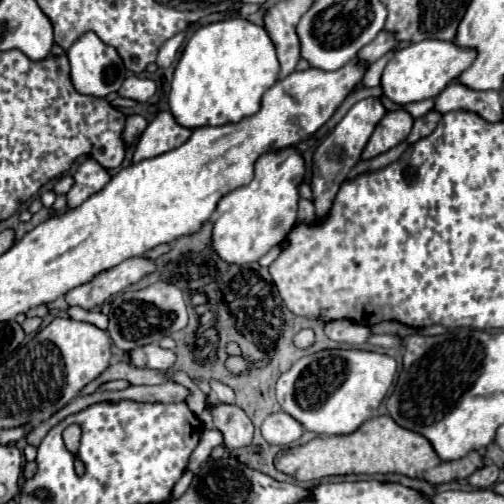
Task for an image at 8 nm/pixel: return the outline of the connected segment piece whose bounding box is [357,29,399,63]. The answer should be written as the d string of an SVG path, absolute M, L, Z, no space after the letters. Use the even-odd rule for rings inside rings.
M381 31L369 45L365 45L359 53L357 53L357 57L359 59L363 59L363 61L367 61L367 63L373 63L375 59L379 59L379 57L383 57L389 49L395 49L397 47L397 39L395 39L395 35L391 33L391 31Z

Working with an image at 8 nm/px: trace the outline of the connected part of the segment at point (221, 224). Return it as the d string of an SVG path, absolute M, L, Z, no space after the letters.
M293 149L261 155L255 163L255 179L227 193L215 211L211 249L219 259L233 265L259 261L271 247L275 247L297 221L297 185L305 175L303 157Z

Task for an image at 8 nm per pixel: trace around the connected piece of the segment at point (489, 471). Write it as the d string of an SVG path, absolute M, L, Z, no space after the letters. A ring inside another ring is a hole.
M485 465L485 467L481 467L479 471L475 471L469 477L469 483L475 485L475 487L485 489L485 487L489 487L489 485L493 485L497 481L497 475L499 475L499 467L497 465Z

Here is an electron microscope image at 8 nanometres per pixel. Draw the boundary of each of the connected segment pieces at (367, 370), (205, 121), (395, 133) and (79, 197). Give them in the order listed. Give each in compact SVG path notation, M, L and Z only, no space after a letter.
M327 349L311 353L293 363L279 377L277 401L283 411L295 417L307 431L319 435L351 433L375 415L393 383L395 371L395 359L381 353L357 349Z
M227 19L205 25L189 39L173 75L169 107L175 121L187 129L239 123L259 111L263 93L277 81L275 47L261 25Z
M407 111L387 113L375 127L375 131L363 151L363 159L371 159L379 153L389 151L391 147L399 145L401 141L405 141L411 131L411 125L413 125L413 117Z
M95 159L83 161L73 177L75 177L75 185L67 193L69 209L81 205L85 199L89 199L93 193L101 191L111 181L111 175L107 173L107 169L101 167Z

